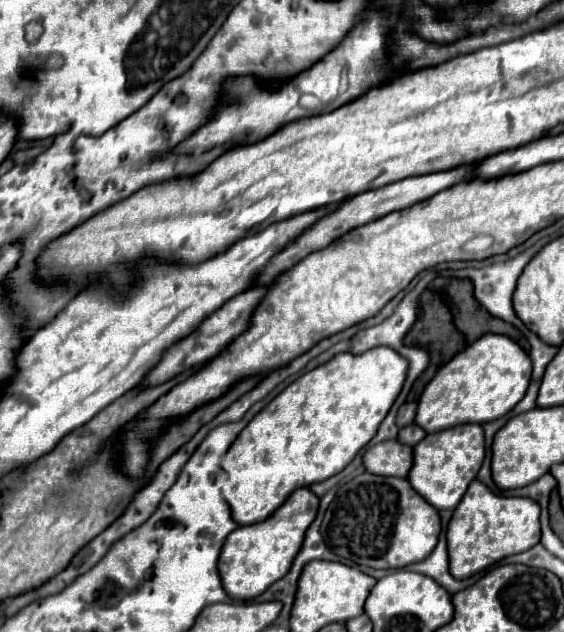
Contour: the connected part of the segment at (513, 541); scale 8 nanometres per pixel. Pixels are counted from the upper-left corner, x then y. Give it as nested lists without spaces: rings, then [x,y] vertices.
[[[471,481],[461,505],[455,509],[447,529],[449,569],[455,579],[471,577],[497,561],[523,553],[541,541],[539,503],[529,497],[503,497],[489,491],[481,481]]]

